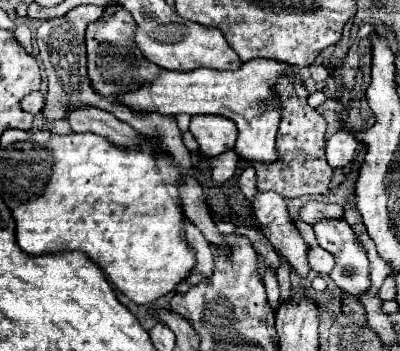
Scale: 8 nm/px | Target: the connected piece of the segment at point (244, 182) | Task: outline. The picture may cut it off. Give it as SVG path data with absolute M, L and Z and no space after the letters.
M253 166L243 168L241 174L239 174L239 178L237 178L237 182L239 182L239 188L241 188L243 196L245 196L247 200L251 200L253 194L255 194L255 190L257 190L257 186L255 186L255 170L253 170Z

